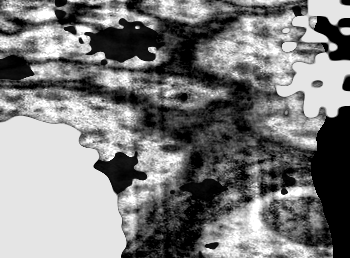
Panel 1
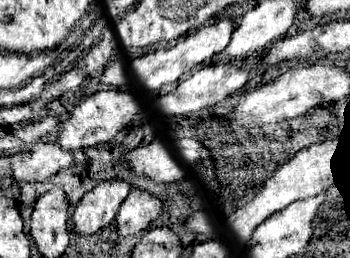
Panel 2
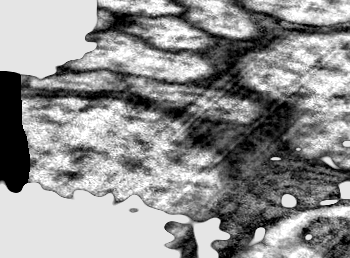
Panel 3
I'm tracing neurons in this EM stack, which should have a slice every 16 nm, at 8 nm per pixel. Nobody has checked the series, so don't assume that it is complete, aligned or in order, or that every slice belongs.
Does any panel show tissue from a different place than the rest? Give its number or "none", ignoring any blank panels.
2

